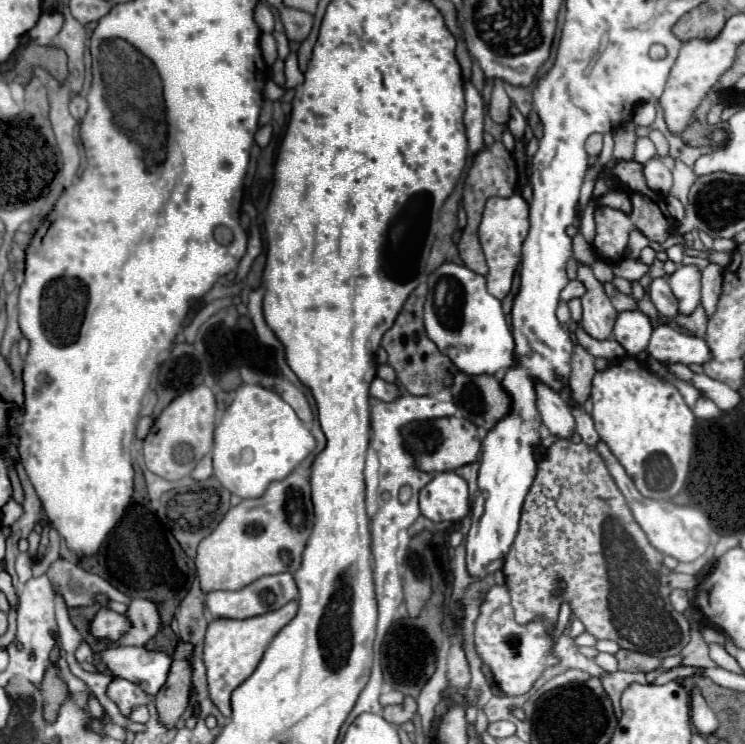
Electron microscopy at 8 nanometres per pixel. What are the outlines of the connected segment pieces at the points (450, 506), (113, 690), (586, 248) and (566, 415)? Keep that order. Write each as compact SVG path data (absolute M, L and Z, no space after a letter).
M456 472L434 474L432 482L422 488L420 510L432 522L460 522L470 514L468 484Z
M114 678L108 686L108 698L114 700L120 708L120 712L126 716L130 712L132 706L140 706L140 704L146 704L150 702L152 698L146 696L138 686L134 686L132 682L128 680L120 680L120 678Z
M580 232L574 236L574 258L584 266L592 266L596 260L592 246L580 236Z
M536 384L536 392L538 392L538 412L542 418L542 424L556 438L570 440L576 430L576 422L568 404L562 400L558 392L548 388L546 384Z

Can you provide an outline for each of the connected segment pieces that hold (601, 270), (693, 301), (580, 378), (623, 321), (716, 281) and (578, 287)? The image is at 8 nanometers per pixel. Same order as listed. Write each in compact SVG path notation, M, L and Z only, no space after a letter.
M598 260L598 262L592 266L592 270L594 270L594 276L596 276L600 282L612 282L612 278L614 278L610 266L608 266L606 262L602 262L602 260Z
M678 266L668 282L680 302L680 314L694 312L700 304L700 270L696 266Z
M580 344L574 346L572 354L572 374L570 374L570 406L582 406L590 398L590 382L596 374L594 356Z
M640 310L632 312L620 312L614 324L614 338L622 344L622 348L634 356L642 350L646 350L652 334L652 324L646 314Z
M708 264L702 270L702 306L708 316L716 312L720 290L722 290L722 268L716 264Z
M572 280L572 282L562 290L560 298L562 298L564 302L568 302L568 300L572 300L572 298L580 298L582 294L584 294L584 286L582 286L578 280Z

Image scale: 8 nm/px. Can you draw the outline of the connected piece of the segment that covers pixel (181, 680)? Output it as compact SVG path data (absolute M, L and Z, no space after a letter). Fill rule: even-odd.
M180 642L176 648L176 660L166 680L166 686L156 694L156 710L158 720L164 728L174 728L180 716L186 712L190 702L190 682L192 682L192 668L186 658L190 644Z

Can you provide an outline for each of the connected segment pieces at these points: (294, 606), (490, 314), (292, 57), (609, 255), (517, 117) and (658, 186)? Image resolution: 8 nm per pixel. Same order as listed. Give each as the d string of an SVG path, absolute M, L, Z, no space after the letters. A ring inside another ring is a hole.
M290 600L286 606L280 610L246 618L246 620L228 620L228 618L218 618L212 620L206 638L204 638L204 656L203 661L208 670L208 690L212 702L218 706L218 710L228 718L232 714L230 710L230 694L256 670L260 664L268 644L272 638L296 616L298 610L298 600Z
M446 262L428 276L424 326L430 340L452 364L470 376L496 374L514 366L514 338L506 324L502 304L486 290L486 278L466 266Z
M290 52L288 58L284 60L284 64L286 64L286 88L296 88L296 86L300 86L300 84L304 82L304 76L302 76L302 72L298 70L296 54Z
M598 206L594 218L596 218L596 238L594 238L596 252L608 262L620 260L622 248L626 248L628 244L628 234L634 228L630 216L620 210L612 210L610 206Z
M512 106L512 116L508 122L508 128L516 140L524 140L524 130L526 130L526 118Z
M652 158L644 164L644 176L648 180L648 186L654 192L668 196L668 192L672 188L672 172L662 164L660 158Z

